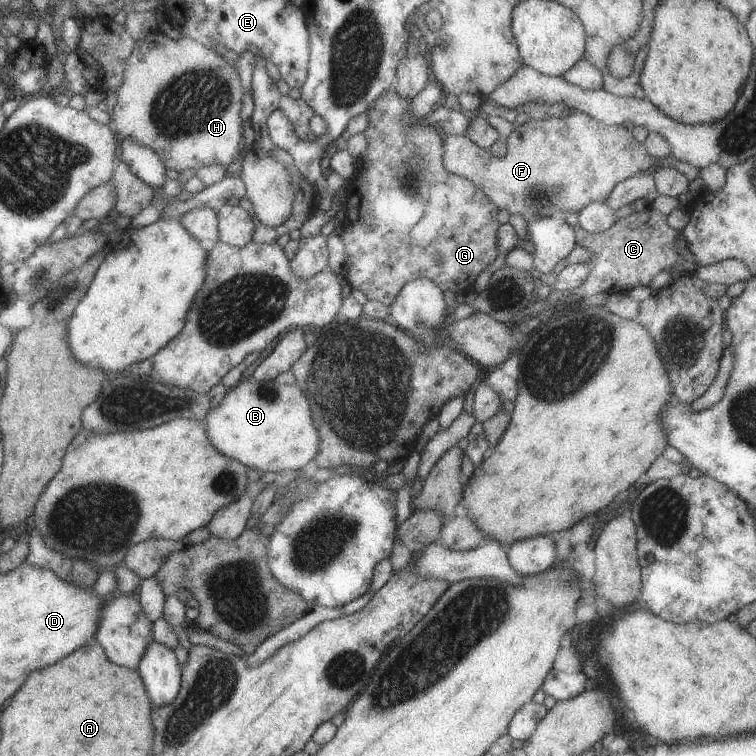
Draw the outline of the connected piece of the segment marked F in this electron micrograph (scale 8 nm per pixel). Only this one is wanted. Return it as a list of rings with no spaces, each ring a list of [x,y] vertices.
[[[574,109],[565,117],[528,119],[521,125],[514,124],[502,152],[479,148],[477,143],[471,142],[461,134],[446,134],[442,143],[442,163],[447,172],[467,178],[498,210],[504,209],[510,215],[520,216],[526,226],[537,218],[558,216],[565,211],[578,213],[590,202],[603,202],[609,196],[611,189],[627,177],[643,172],[654,164],[658,166],[674,164],[671,154],[664,159],[656,157],[648,152],[642,143],[638,143],[633,138],[632,131],[628,131],[625,127],[597,122],[585,112]]]

